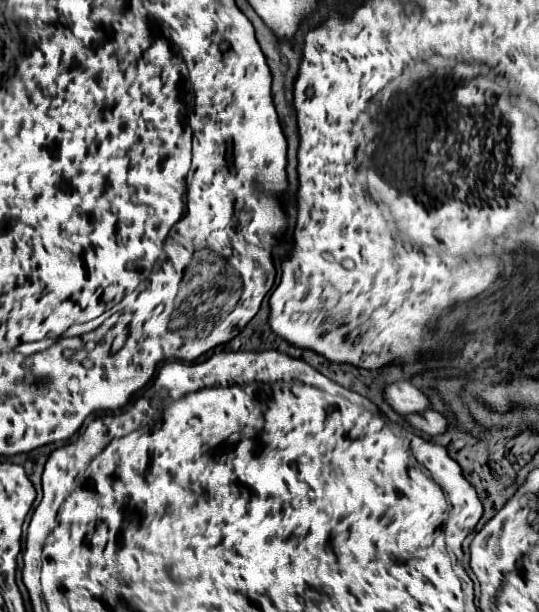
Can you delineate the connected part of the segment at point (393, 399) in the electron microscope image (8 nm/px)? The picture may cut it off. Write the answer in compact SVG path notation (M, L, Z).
M393 382L385 386L383 400L389 402L389 406L399 414L411 414L429 408L427 396L421 390L417 390L411 382Z

